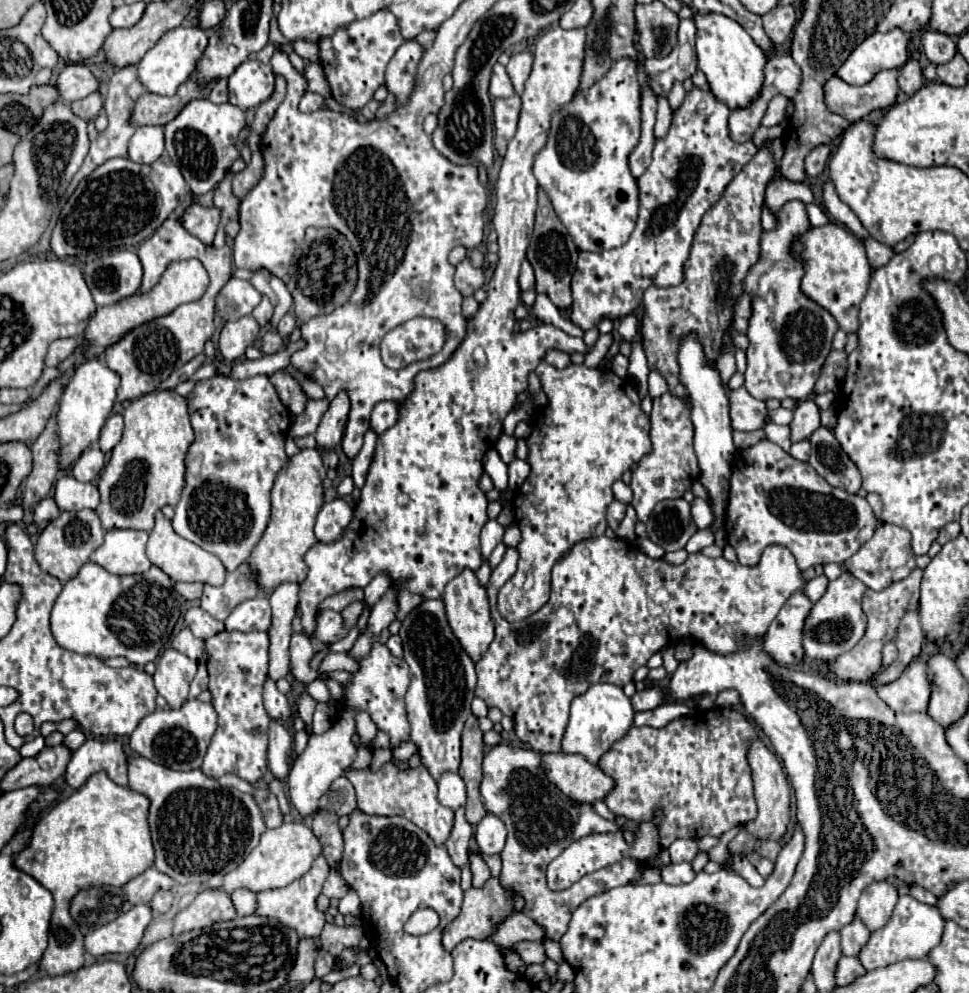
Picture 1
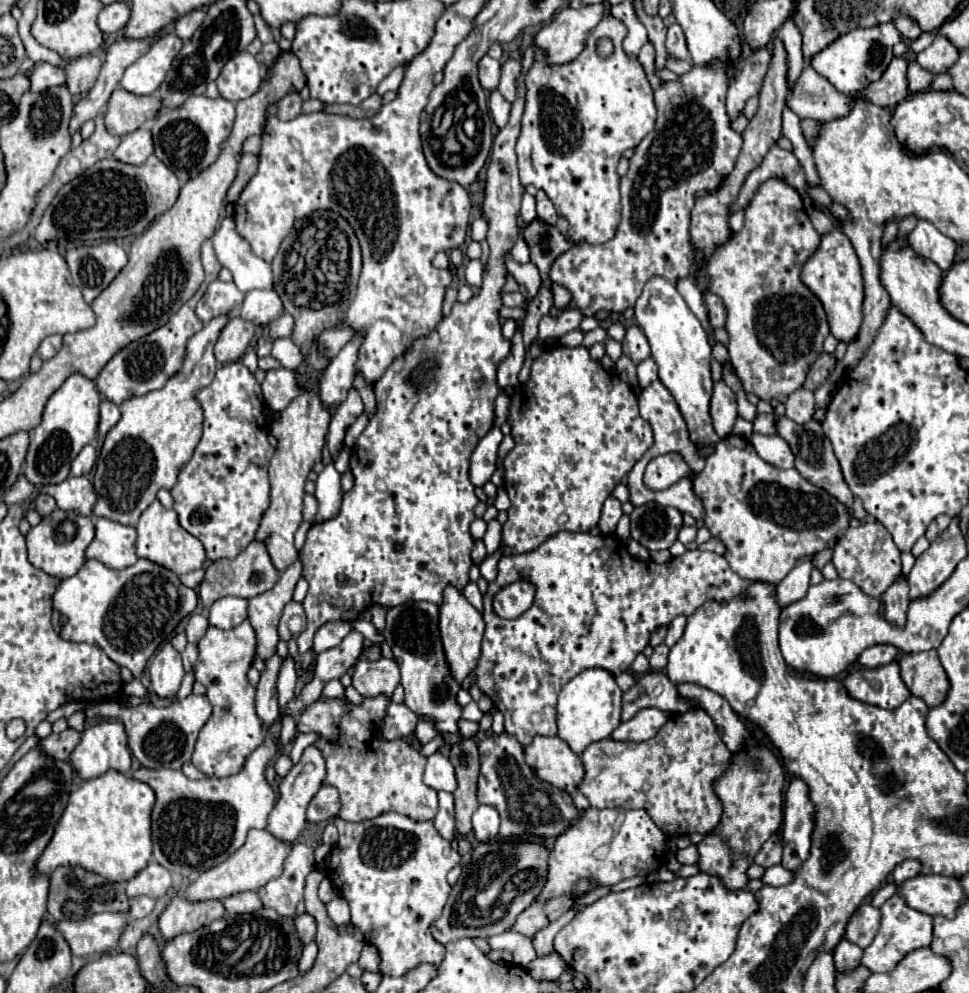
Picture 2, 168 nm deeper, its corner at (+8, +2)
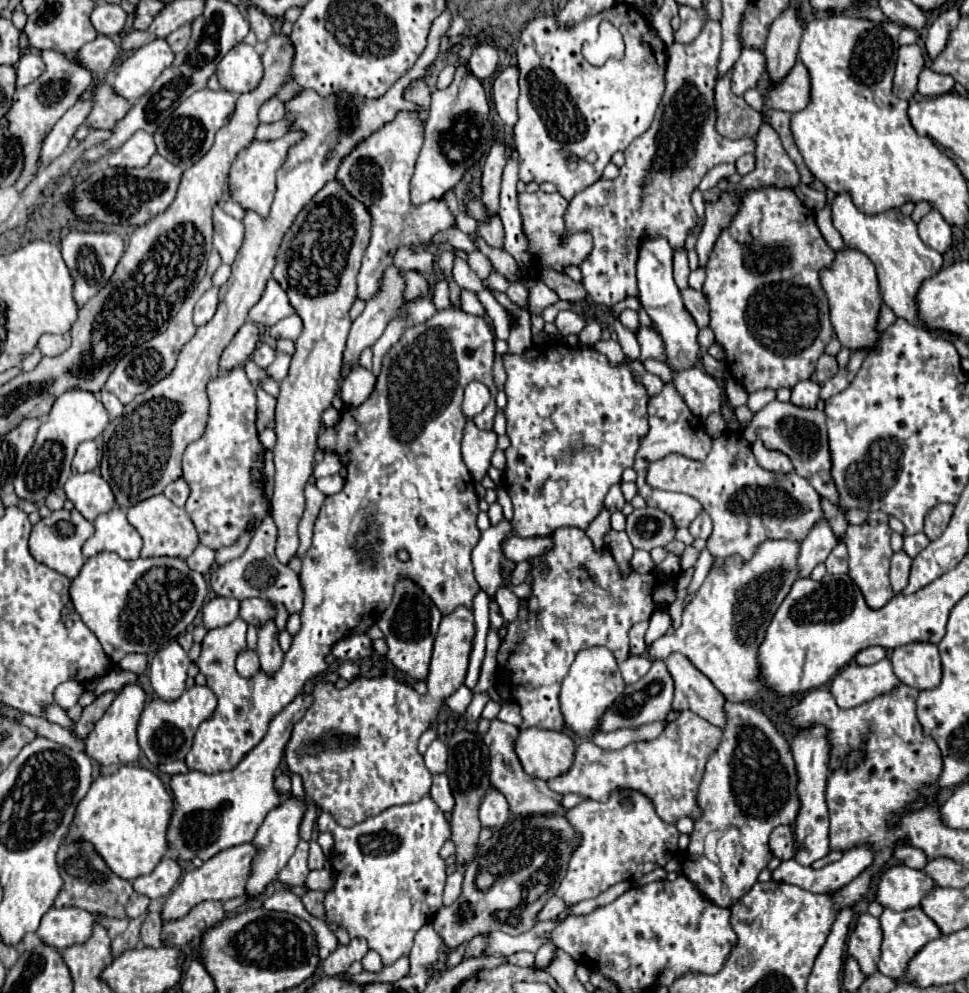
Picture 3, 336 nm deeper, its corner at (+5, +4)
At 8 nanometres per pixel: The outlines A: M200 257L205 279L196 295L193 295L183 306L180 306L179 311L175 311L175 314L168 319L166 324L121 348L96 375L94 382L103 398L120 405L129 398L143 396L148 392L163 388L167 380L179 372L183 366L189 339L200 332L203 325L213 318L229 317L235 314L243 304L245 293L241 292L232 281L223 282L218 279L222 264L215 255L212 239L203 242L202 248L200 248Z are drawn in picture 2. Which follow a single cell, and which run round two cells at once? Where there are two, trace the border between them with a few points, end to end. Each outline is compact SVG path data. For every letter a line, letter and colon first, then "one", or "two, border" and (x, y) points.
A: two, border (217, 279), (215, 278), (206, 286), (205, 291), (194, 307), (194, 313), (204, 323)

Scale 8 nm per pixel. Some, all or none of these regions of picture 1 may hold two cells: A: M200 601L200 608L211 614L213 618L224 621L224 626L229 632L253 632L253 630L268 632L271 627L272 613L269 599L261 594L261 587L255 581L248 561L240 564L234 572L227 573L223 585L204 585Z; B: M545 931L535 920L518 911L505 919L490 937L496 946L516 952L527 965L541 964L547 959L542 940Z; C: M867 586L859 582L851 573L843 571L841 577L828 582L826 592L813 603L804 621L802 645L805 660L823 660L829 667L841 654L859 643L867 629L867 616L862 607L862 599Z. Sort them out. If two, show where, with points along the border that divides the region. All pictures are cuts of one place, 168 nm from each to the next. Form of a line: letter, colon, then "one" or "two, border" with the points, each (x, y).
A: two, border (261, 594), (239, 603), (226, 616), (225, 620)
B: two, border (541, 942), (522, 940), (509, 948)
C: one

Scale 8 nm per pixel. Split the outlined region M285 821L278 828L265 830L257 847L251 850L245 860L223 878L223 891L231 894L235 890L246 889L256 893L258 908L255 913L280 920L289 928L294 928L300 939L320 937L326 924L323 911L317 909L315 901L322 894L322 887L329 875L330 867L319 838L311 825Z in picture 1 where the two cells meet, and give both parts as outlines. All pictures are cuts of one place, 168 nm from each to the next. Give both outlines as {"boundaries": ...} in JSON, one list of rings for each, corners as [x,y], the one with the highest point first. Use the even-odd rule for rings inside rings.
{"boundaries":[[[[285,821],[280,823],[278,828],[265,830],[261,834],[257,847],[251,850],[245,860],[223,878],[223,891],[231,894],[235,890],[246,889],[258,893],[275,888],[283,888],[291,882],[304,876],[312,867],[315,858],[322,853],[319,838],[313,833],[311,825],[301,822]]],[[[320,854],[315,858],[307,873],[288,884],[288,886],[256,893],[258,908],[254,914],[280,920],[285,926],[294,928],[300,939],[320,937],[321,931],[326,924],[326,916],[323,911],[317,909],[315,901],[322,894],[322,887],[329,872],[330,867],[325,855]]]]}

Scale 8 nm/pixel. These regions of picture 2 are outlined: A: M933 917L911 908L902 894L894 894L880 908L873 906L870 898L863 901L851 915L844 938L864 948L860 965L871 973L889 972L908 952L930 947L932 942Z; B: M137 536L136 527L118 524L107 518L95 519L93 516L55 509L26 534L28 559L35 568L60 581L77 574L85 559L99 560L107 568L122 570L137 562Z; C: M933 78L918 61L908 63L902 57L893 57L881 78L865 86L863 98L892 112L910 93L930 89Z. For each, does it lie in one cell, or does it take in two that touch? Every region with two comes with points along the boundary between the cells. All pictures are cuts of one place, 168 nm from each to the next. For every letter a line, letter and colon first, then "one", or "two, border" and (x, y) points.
A: two, border (880, 908), (879, 927), (866, 948)
B: two, border (95, 519), (94, 538), (86, 547), (84, 552), (86, 558)
C: two, border (908, 63), (905, 76), (909, 93)

